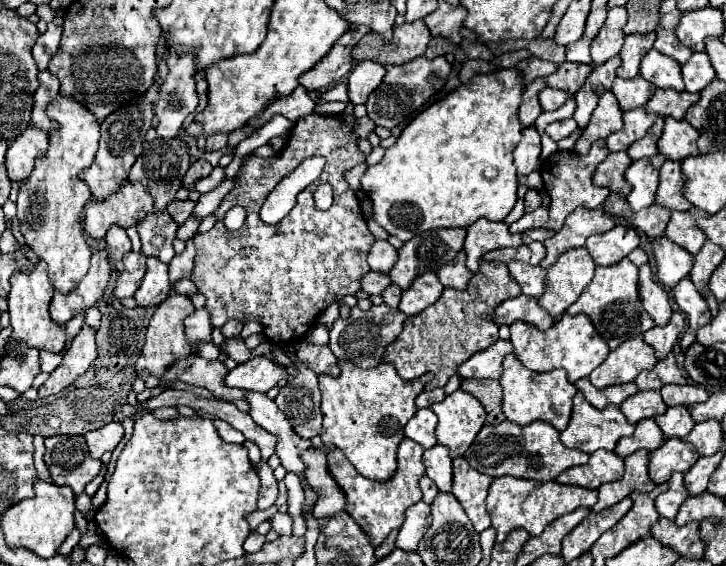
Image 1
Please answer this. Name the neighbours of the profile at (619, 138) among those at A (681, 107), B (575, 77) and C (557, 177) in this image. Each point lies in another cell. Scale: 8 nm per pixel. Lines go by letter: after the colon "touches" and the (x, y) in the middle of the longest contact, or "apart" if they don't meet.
A: touches (650, 112)
B: apart
C: touches (606, 146)

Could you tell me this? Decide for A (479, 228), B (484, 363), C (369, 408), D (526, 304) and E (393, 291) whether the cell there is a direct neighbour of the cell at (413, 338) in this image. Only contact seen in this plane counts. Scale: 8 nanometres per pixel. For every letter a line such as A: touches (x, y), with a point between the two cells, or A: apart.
A: touches (478, 266)
B: touches (475, 353)
C: touches (407, 379)
D: touches (500, 303)
E: apart

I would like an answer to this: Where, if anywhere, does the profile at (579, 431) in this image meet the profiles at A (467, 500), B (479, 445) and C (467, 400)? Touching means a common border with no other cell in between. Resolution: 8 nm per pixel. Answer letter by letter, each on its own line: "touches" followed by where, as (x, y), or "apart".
A: apart
B: touches (571, 447)
C: apart

